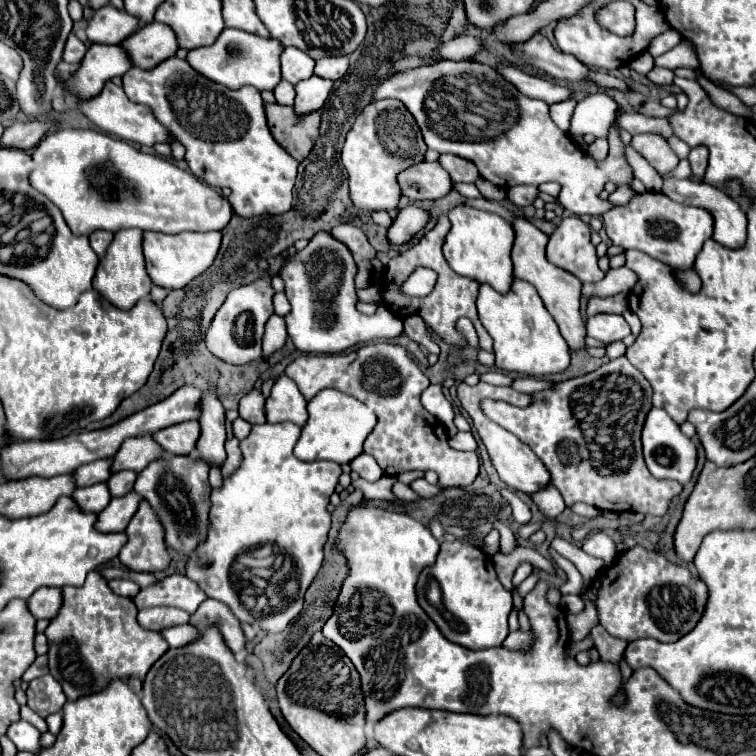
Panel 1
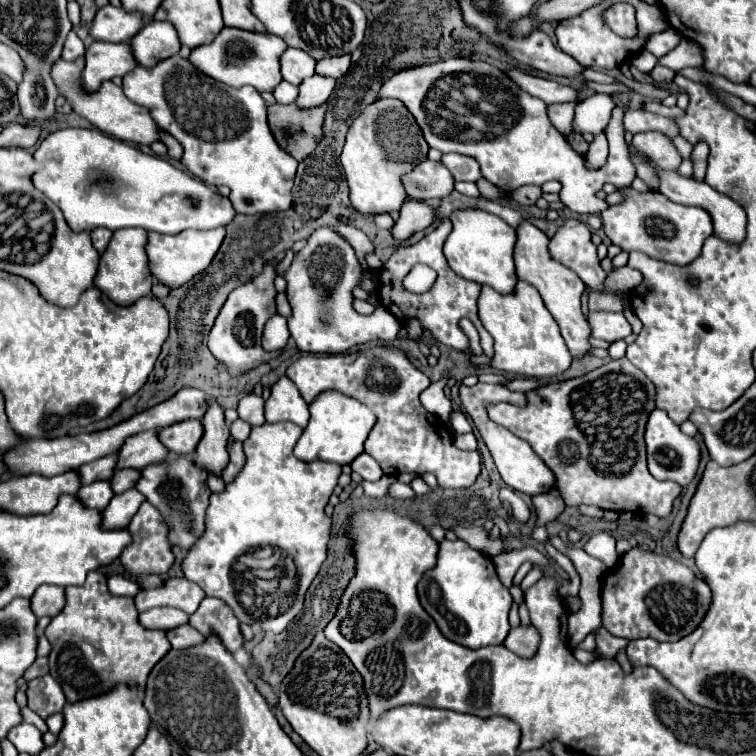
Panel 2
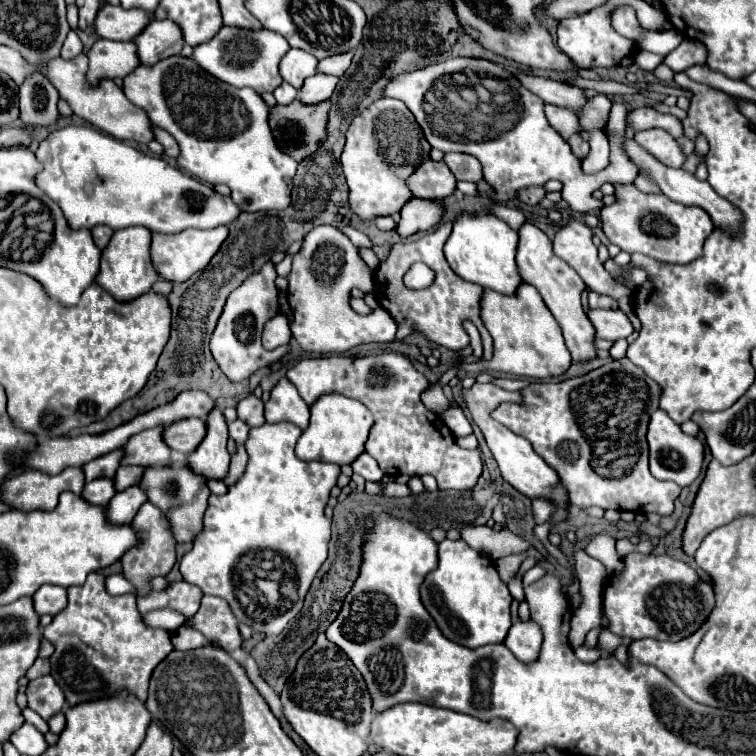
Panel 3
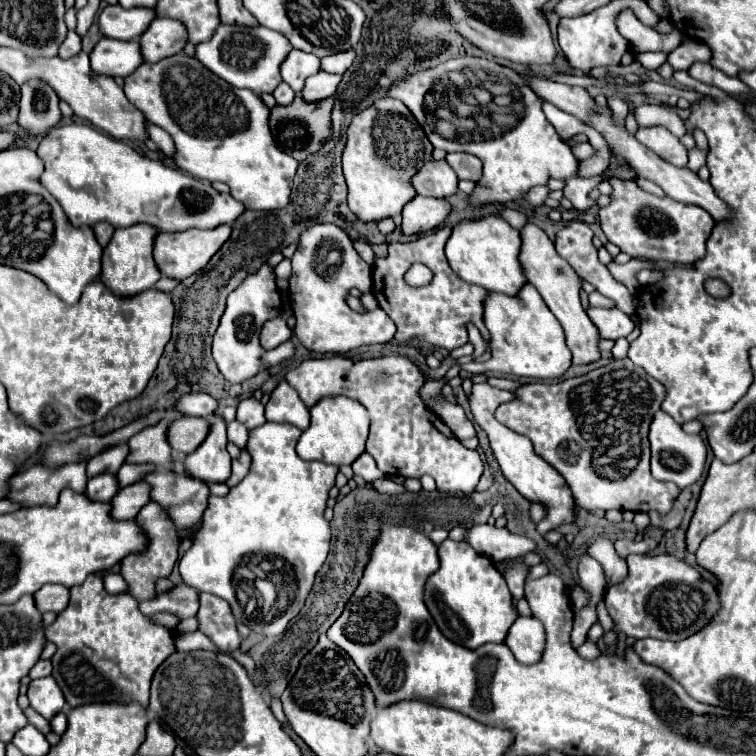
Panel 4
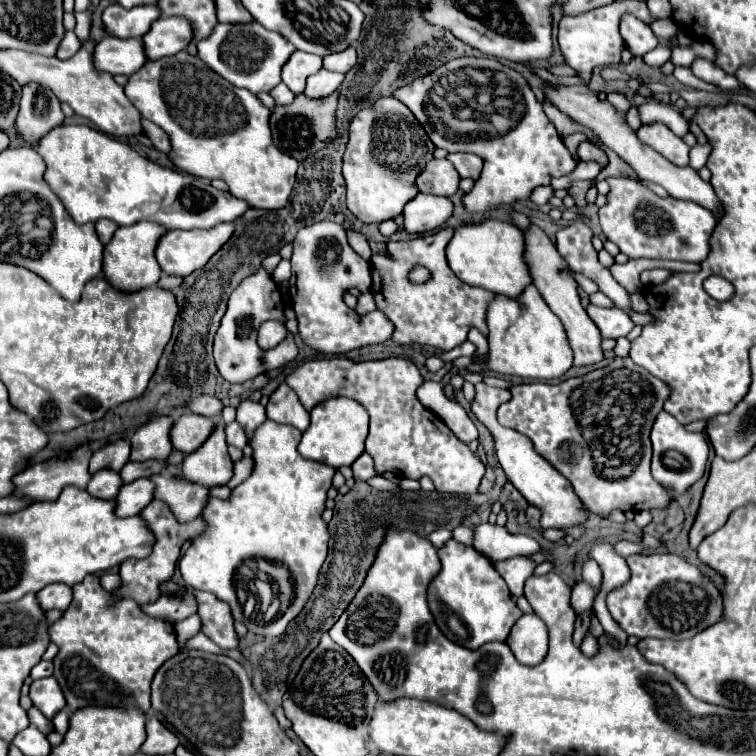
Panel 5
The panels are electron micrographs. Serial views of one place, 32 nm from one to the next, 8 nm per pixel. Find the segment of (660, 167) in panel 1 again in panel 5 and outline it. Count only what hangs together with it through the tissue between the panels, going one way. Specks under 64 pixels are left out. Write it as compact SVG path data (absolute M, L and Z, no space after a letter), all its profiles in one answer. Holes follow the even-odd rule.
M656 122L648 126L640 126L638 138L644 144L650 144L656 152L660 152L664 158L668 158L676 166L688 166L688 144L678 138L666 124Z

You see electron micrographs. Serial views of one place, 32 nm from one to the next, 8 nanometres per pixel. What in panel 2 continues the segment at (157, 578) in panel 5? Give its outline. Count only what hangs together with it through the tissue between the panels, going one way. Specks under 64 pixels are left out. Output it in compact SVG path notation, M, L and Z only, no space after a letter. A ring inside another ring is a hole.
M144 502L140 506L140 510L136 512L136 516L132 518L128 530L132 532L134 542L120 556L126 576L136 582L138 576L166 574L170 570L170 566L174 564L174 554L172 554L172 544L168 544L168 526L164 524L164 520L160 520L160 514L156 512L156 508L152 508L152 504L148 504L148 502Z

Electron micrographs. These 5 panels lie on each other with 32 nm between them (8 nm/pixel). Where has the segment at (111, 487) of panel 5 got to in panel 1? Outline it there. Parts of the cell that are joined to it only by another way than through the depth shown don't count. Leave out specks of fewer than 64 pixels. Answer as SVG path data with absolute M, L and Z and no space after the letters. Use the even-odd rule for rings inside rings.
M100 482L100 484L92 484L88 488L78 488L72 498L78 502L78 506L84 510L84 512L102 512L108 502L110 502L110 492L108 492L108 484L106 482Z

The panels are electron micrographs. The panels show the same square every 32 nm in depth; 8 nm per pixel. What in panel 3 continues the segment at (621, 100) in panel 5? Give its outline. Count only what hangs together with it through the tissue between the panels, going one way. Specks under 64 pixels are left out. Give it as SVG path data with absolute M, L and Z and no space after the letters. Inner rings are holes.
M450 58L444 60L436 66L428 66L410 74L402 74L396 76L384 90L386 96L390 98L398 98L402 100L410 112L414 114L416 122L420 124L420 128L424 130L426 140L432 144L432 148L438 148L442 152L466 152L476 156L482 162L484 168L484 180L492 186L492 194L488 194L488 198L492 202L506 202L518 196L518 192L522 188L528 186L538 186L538 184L546 184L548 180L560 180L564 184L562 188L562 198L570 204L570 208L574 212L586 214L586 212L594 212L602 208L602 202L592 198L592 192L598 190L604 182L634 182L634 178L638 176L638 168L628 160L628 156L624 154L623 135L626 130L626 116L628 107L621 101L612 100L612 108L608 120L608 141L610 142L610 164L608 168L604 168L598 174L584 174L582 172L582 162L572 154L568 142L548 124L546 116L544 116L544 102L534 96L532 92L528 92L514 76L514 72L490 62L490 60L482 60L482 58ZM474 84L484 86L490 90L492 100L490 102L480 102L476 92L474 92Z

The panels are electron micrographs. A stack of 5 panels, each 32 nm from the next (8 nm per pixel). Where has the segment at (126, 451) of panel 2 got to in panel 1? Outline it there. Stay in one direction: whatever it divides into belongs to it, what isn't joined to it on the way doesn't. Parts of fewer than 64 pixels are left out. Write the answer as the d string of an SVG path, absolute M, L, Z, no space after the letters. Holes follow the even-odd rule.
M152 434L128 438L128 440L124 440L124 444L120 446L120 450L114 456L112 472L120 472L120 470L140 472L152 460L158 460L162 454L164 454L164 450L160 448L160 444L156 444Z

